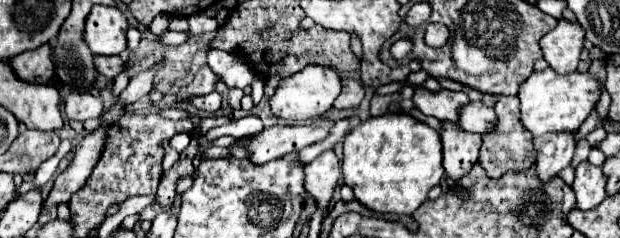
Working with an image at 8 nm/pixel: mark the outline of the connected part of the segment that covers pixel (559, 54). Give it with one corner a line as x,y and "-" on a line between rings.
561,18
559,24
551,32
547,32
541,40
543,58
559,74
575,72
583,50
583,40
585,32
581,24
567,22
565,18

